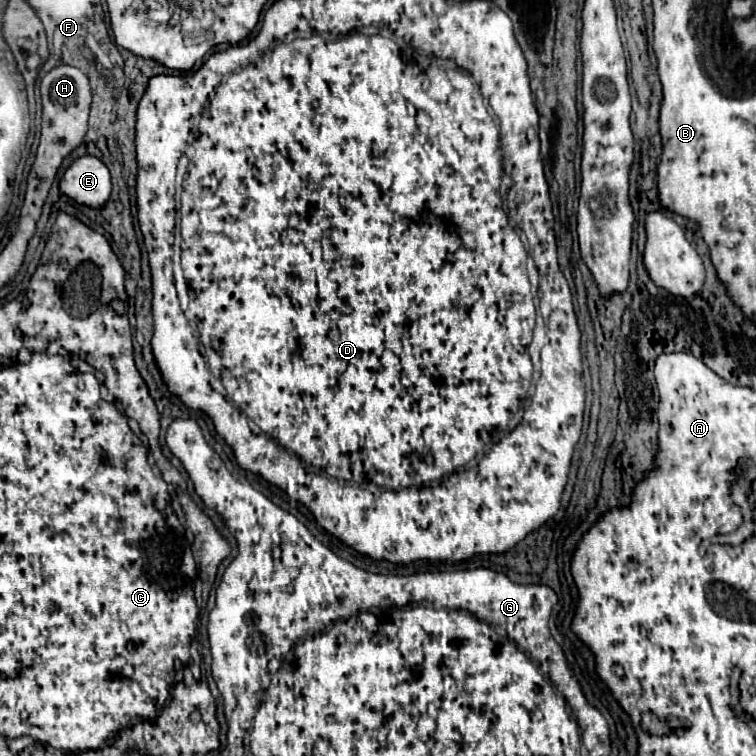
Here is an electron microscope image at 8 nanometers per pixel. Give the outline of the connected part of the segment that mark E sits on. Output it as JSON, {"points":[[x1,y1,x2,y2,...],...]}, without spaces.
{"points":[[87,154,65,170,59,188,79,204,101,208,111,194,111,176,99,158]]}

